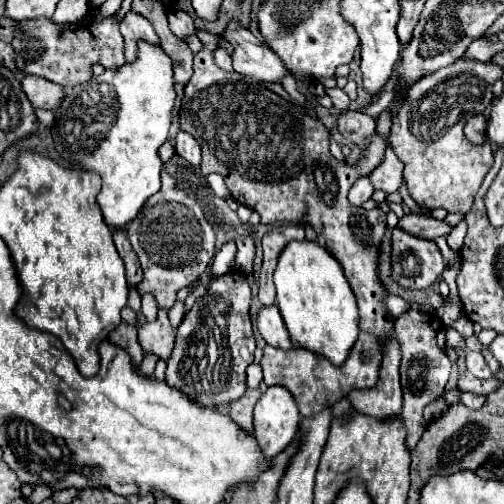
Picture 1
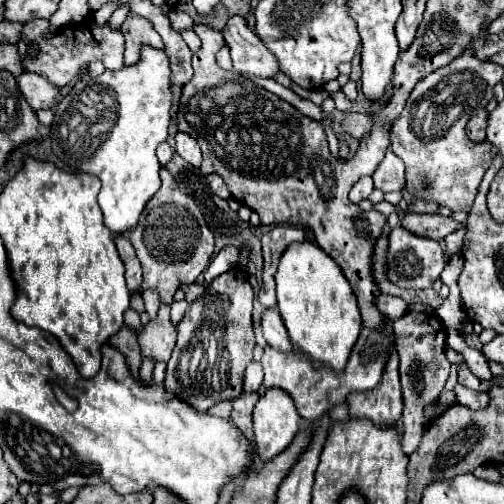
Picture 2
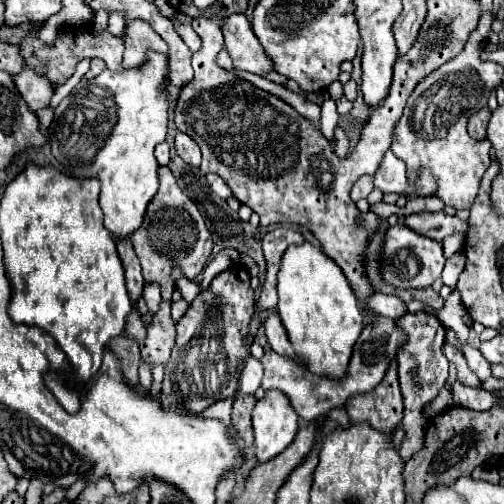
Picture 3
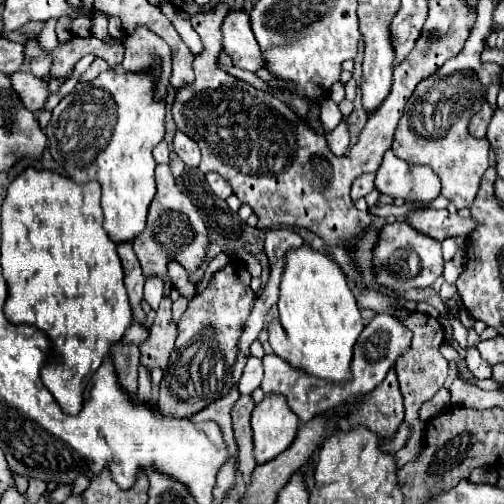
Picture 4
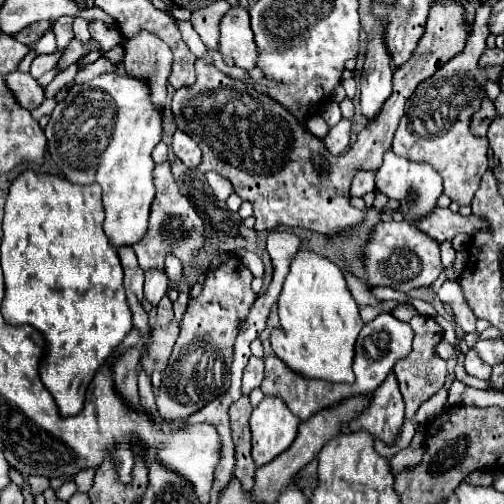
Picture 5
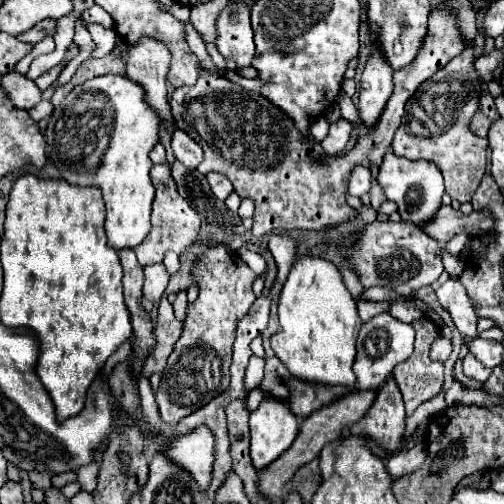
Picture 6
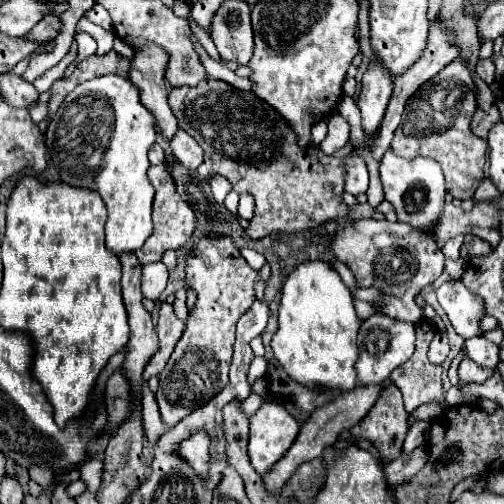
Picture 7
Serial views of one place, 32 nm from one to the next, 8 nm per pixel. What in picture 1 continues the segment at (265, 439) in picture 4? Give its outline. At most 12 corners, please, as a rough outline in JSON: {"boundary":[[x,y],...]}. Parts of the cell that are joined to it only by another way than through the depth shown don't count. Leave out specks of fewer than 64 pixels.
{"boundary":[[282,386],[254,408],[254,436],[266,458],[298,434],[300,410]]}

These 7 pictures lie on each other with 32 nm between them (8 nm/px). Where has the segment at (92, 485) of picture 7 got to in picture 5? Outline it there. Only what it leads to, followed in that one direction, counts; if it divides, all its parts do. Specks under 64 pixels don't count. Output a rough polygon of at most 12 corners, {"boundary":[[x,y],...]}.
{"boundary":[[82,470],[74,482],[78,492],[88,492],[92,486],[94,470]]}

